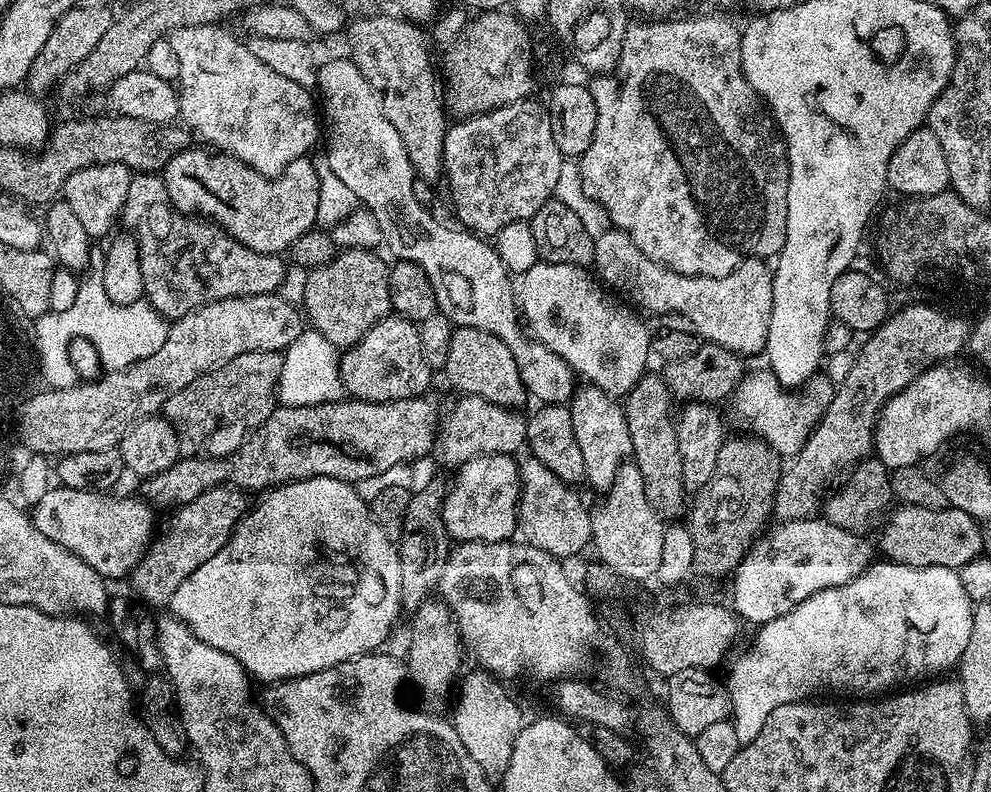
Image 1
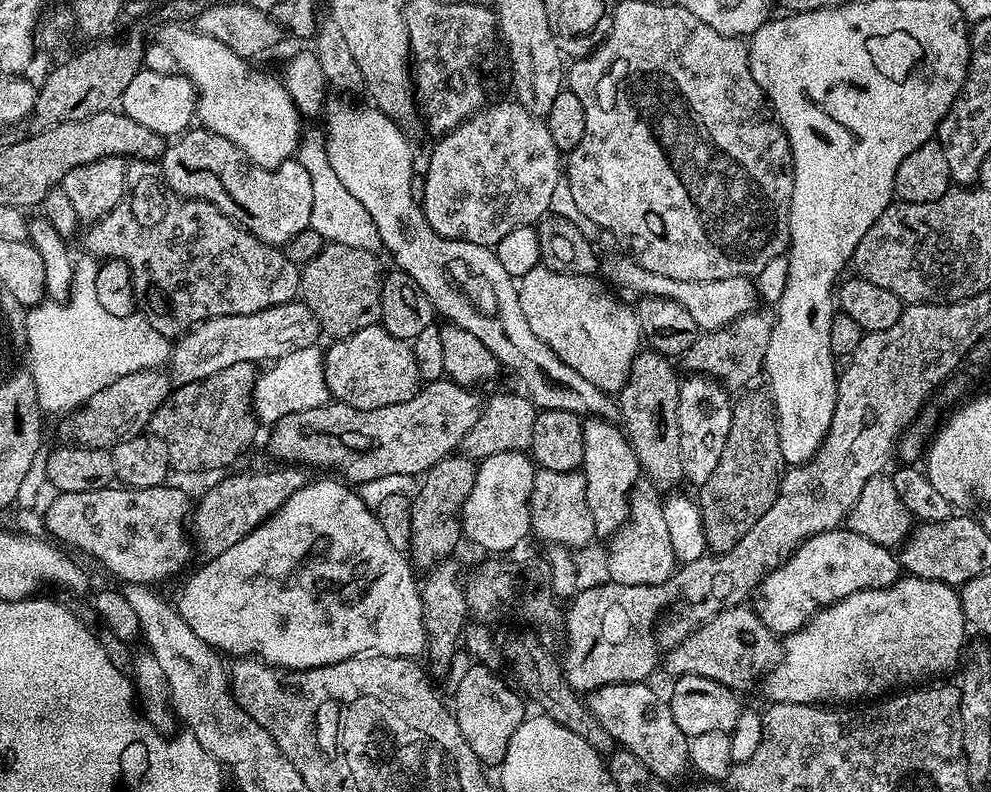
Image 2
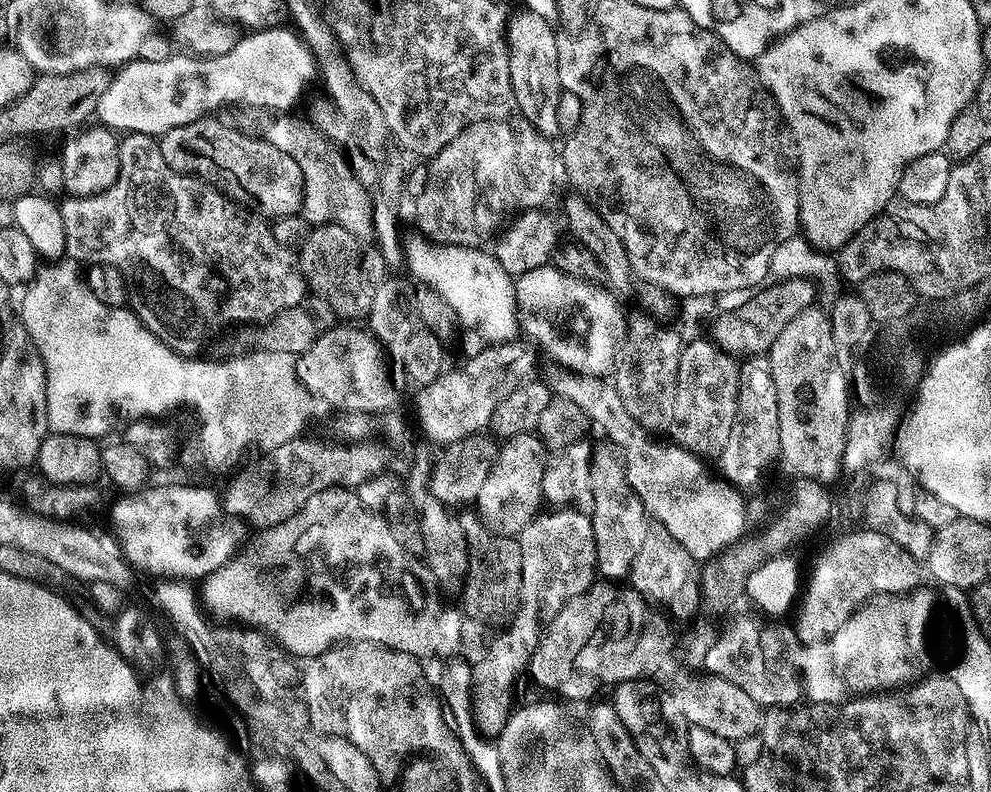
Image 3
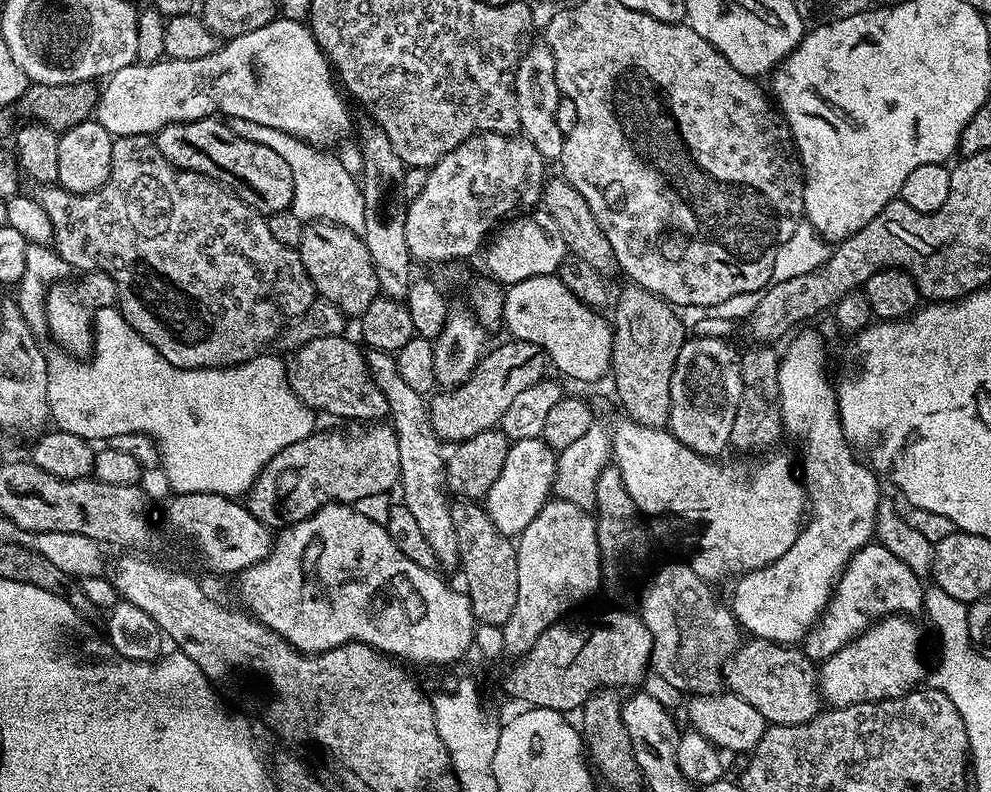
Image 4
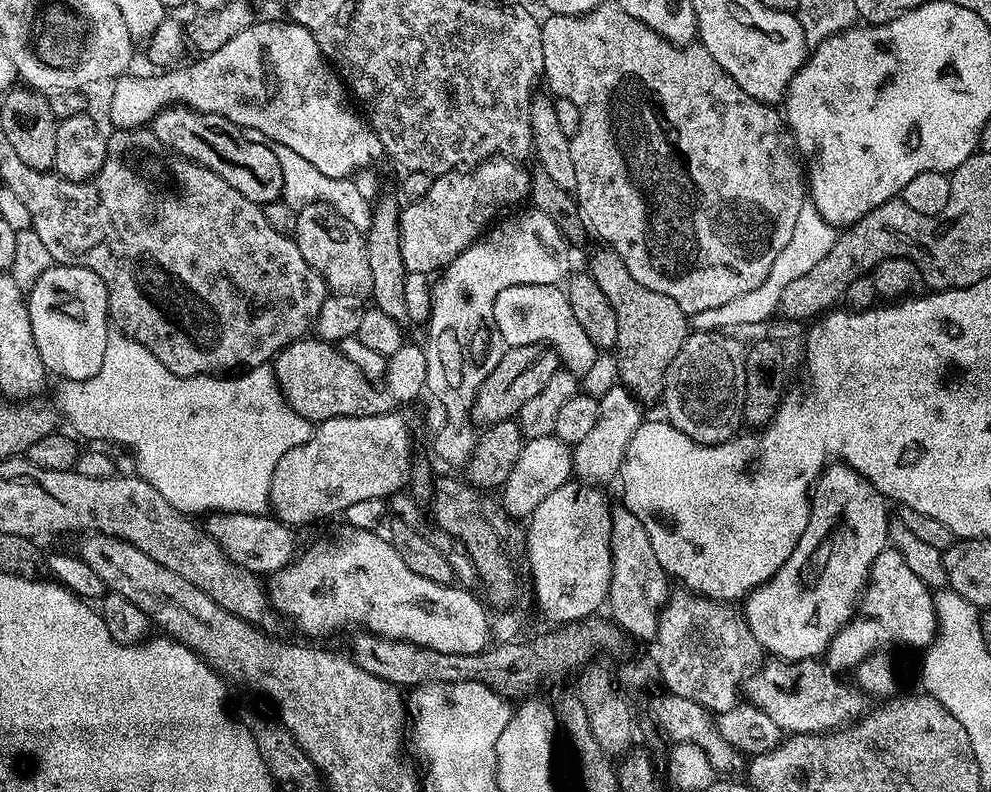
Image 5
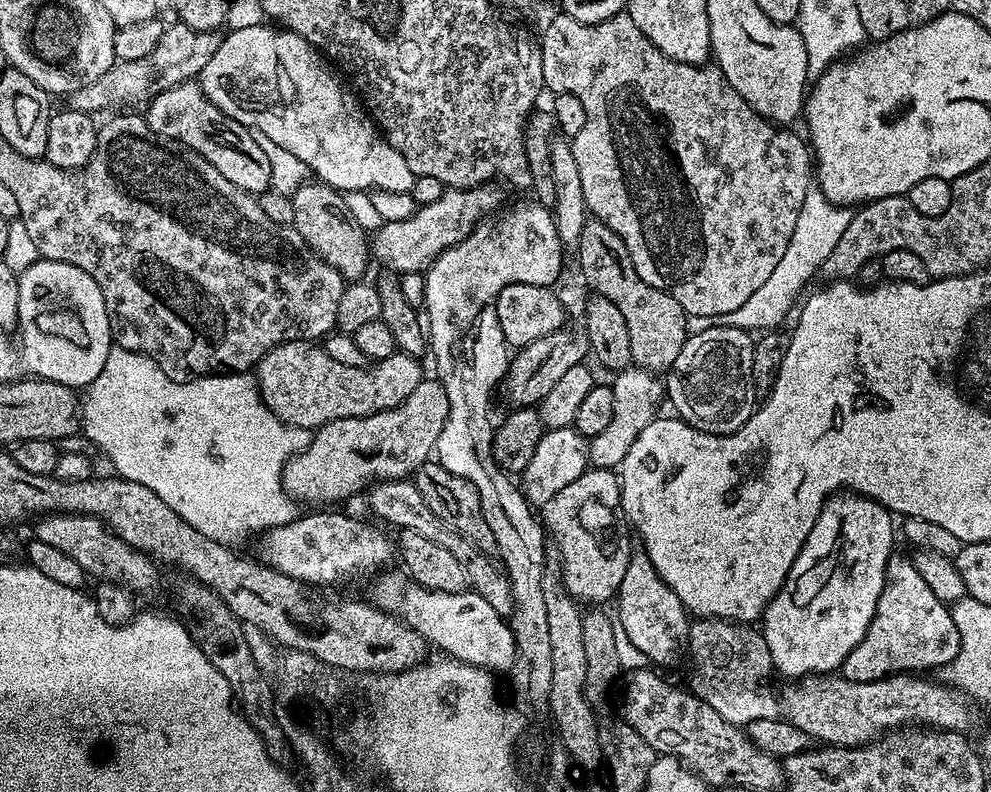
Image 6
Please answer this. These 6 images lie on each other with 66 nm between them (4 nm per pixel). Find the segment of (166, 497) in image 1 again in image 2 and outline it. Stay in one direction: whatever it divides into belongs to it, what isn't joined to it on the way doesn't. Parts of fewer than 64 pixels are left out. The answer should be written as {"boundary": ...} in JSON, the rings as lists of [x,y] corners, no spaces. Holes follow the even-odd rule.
{"boundary":[[[441,378],[425,383],[416,395],[394,406],[362,410],[349,404],[329,402],[310,410],[298,410],[294,414],[286,414],[286,418],[276,421],[271,429],[273,432],[268,444],[272,447],[273,454],[277,456],[277,461],[307,466],[309,469],[333,468],[334,471],[341,472],[336,474],[353,485],[357,484],[356,486],[366,485],[378,478],[386,478],[386,474],[402,474],[416,478],[429,472],[442,458],[453,455],[463,443],[470,426],[478,422],[482,411],[482,400],[472,392],[475,391],[471,387]]]}

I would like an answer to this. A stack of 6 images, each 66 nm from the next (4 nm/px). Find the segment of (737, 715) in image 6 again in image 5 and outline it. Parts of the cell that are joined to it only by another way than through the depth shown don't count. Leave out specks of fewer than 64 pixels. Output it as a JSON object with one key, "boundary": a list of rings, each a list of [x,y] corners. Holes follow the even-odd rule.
{"boundary":[[[685,588],[675,589],[660,612],[658,630],[648,646],[648,655],[656,661],[663,687],[676,697],[698,702],[712,714],[729,711],[737,705],[744,681],[764,658],[763,648],[751,633],[749,624],[737,609],[734,611],[731,608],[727,603],[700,597]]]}

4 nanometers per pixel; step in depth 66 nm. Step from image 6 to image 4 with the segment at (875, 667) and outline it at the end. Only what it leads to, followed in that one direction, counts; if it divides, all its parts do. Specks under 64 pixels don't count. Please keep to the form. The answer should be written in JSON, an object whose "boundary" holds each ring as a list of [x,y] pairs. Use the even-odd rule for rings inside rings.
{"boundary":[[[869,542],[852,556],[847,558],[843,571],[834,585],[834,591],[828,601],[826,611],[816,621],[811,632],[806,637],[806,644],[816,648],[820,658],[827,658],[840,651],[857,634],[865,631],[869,623],[868,616],[877,614],[912,614],[920,612],[924,607],[926,591],[921,577],[896,558],[894,554],[879,542]],[[868,584],[876,584],[872,592],[872,600],[868,600]],[[875,612],[880,612],[876,613]],[[868,620],[868,621],[867,621]],[[865,623],[865,624],[864,624]]]}

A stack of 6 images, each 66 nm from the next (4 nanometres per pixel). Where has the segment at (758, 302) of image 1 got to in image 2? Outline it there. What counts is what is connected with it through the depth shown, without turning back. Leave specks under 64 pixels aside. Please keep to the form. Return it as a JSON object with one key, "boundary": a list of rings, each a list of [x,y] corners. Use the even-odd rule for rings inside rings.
{"boundary":[[[623,255],[603,257],[602,272],[608,275],[606,280],[609,285],[617,284],[618,287],[633,292],[636,298],[661,296],[664,299],[672,299],[690,312],[698,328],[704,332],[727,329],[735,325],[741,316],[749,315],[757,307],[758,288],[747,276],[706,282],[682,282],[674,278],[666,278],[662,274],[654,274],[643,268],[637,260],[633,260],[631,255]]]}

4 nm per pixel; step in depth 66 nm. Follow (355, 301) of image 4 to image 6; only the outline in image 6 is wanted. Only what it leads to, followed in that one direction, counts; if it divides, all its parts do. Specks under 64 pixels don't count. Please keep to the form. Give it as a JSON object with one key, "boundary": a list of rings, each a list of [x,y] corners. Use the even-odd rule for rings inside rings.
{"boundary":[[[307,182],[293,192],[294,226],[320,259],[326,261],[345,281],[356,282],[370,265],[366,232],[348,212],[347,202],[335,188],[323,182]]]}

